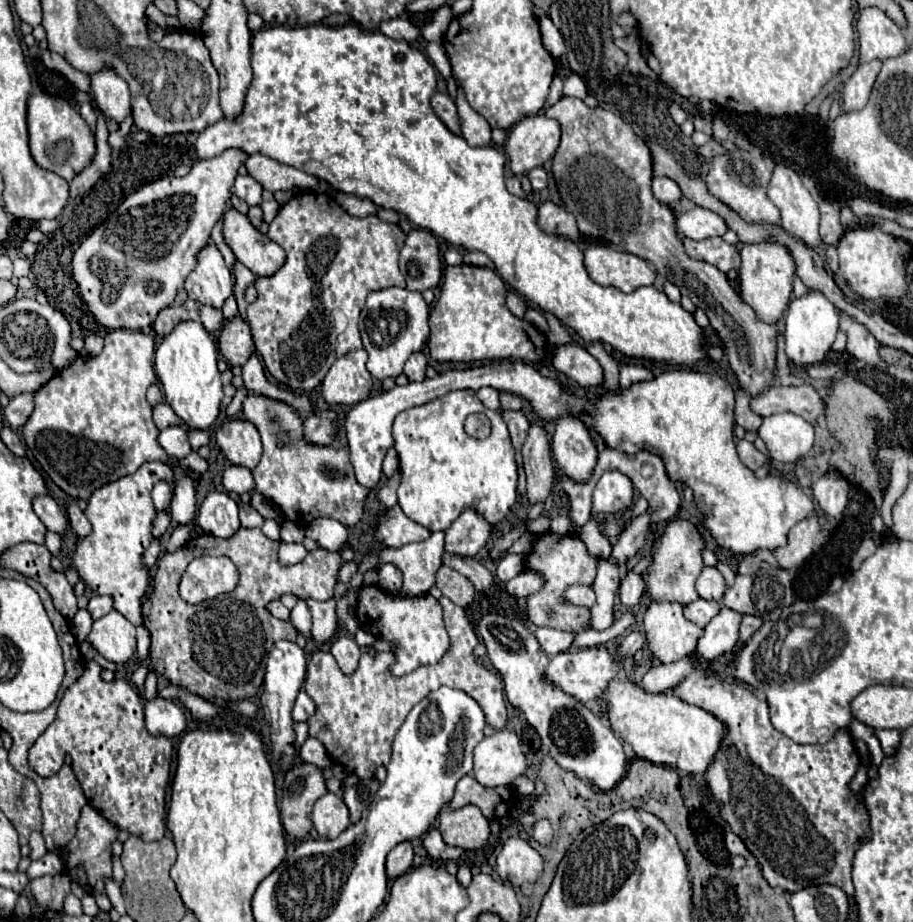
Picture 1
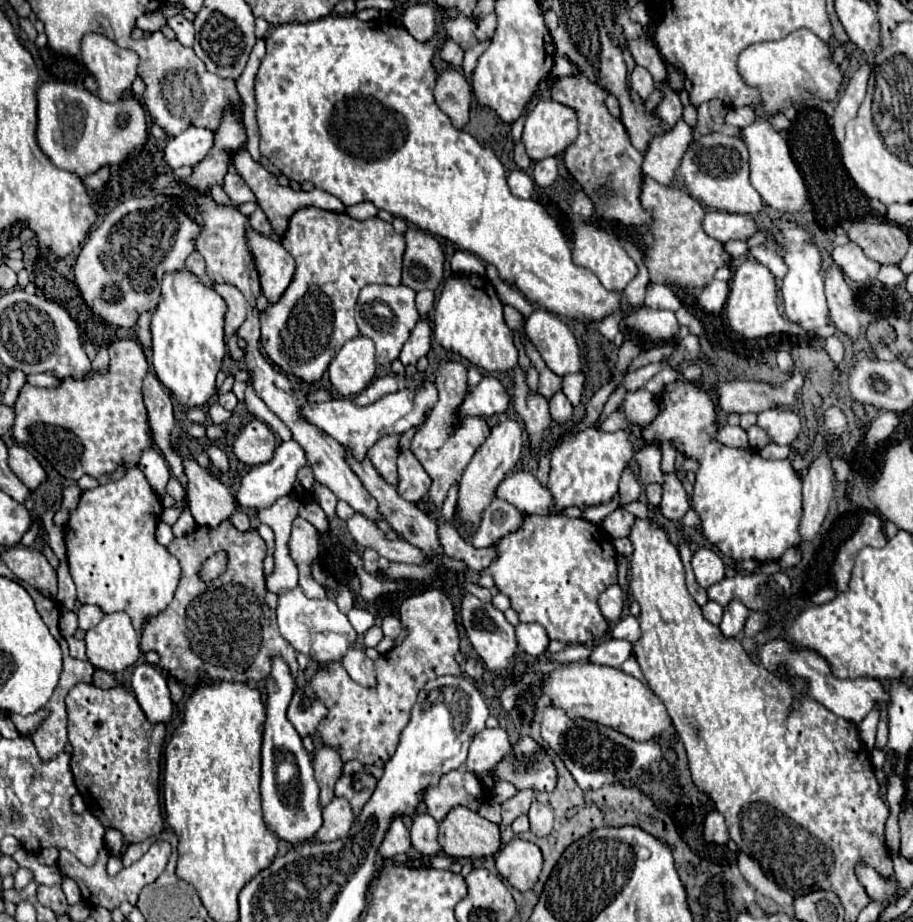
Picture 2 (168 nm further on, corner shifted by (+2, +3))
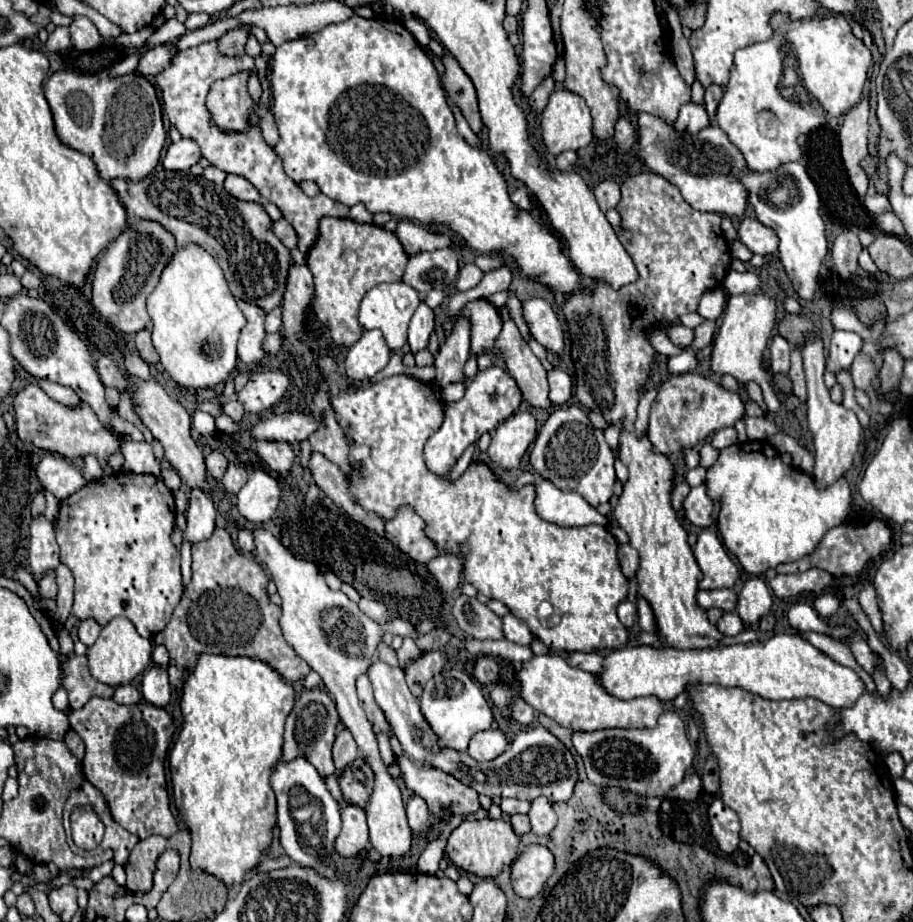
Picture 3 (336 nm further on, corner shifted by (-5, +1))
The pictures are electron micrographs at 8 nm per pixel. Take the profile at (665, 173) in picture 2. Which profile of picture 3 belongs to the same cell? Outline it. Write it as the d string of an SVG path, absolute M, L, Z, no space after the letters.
M688 101L682 105L680 115L674 123L676 131L690 131L690 133L698 133L700 129L704 129L708 125L710 125L710 119L708 119L704 105L698 105L694 101Z

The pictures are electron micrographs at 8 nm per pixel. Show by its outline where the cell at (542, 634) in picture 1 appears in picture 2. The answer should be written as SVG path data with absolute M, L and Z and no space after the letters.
M521 623L521 625L515 627L515 631L517 631L519 647L527 655L539 657L539 655L543 655L547 651L549 635L539 623Z

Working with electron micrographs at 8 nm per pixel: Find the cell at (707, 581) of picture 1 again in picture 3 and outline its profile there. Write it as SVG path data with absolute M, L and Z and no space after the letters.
M704 529L694 545L694 557L702 571L698 589L732 589L738 579L738 569L728 557L720 537L712 529Z

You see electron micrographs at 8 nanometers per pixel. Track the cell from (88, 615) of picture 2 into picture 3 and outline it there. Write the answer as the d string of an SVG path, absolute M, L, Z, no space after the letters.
M84 619L80 621L80 627L78 627L78 639L86 645L86 647L92 647L96 637L100 635L100 625L94 621L94 619Z

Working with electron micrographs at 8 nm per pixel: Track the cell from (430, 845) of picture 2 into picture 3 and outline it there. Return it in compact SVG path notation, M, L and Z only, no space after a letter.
M410 795L408 803L406 803L406 817L408 817L410 829L418 837L422 837L430 829L430 811L428 811L428 805L422 797Z

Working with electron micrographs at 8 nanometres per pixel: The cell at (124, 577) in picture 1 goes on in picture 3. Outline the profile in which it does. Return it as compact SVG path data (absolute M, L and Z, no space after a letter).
M126 471L90 481L72 493L72 497L60 501L54 529L56 541L60 545L60 563L64 563L68 569L76 569L76 591L72 607L72 615L76 619L82 621L92 617L104 627L110 619L120 615L130 619L136 631L148 639L168 625L172 611L184 591L180 575L180 551L170 539L174 529L174 515L174 497L162 479Z

